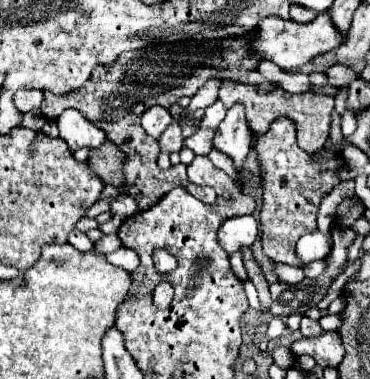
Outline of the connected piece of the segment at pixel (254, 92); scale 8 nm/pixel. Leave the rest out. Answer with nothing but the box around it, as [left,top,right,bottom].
[220,81,334,133]

